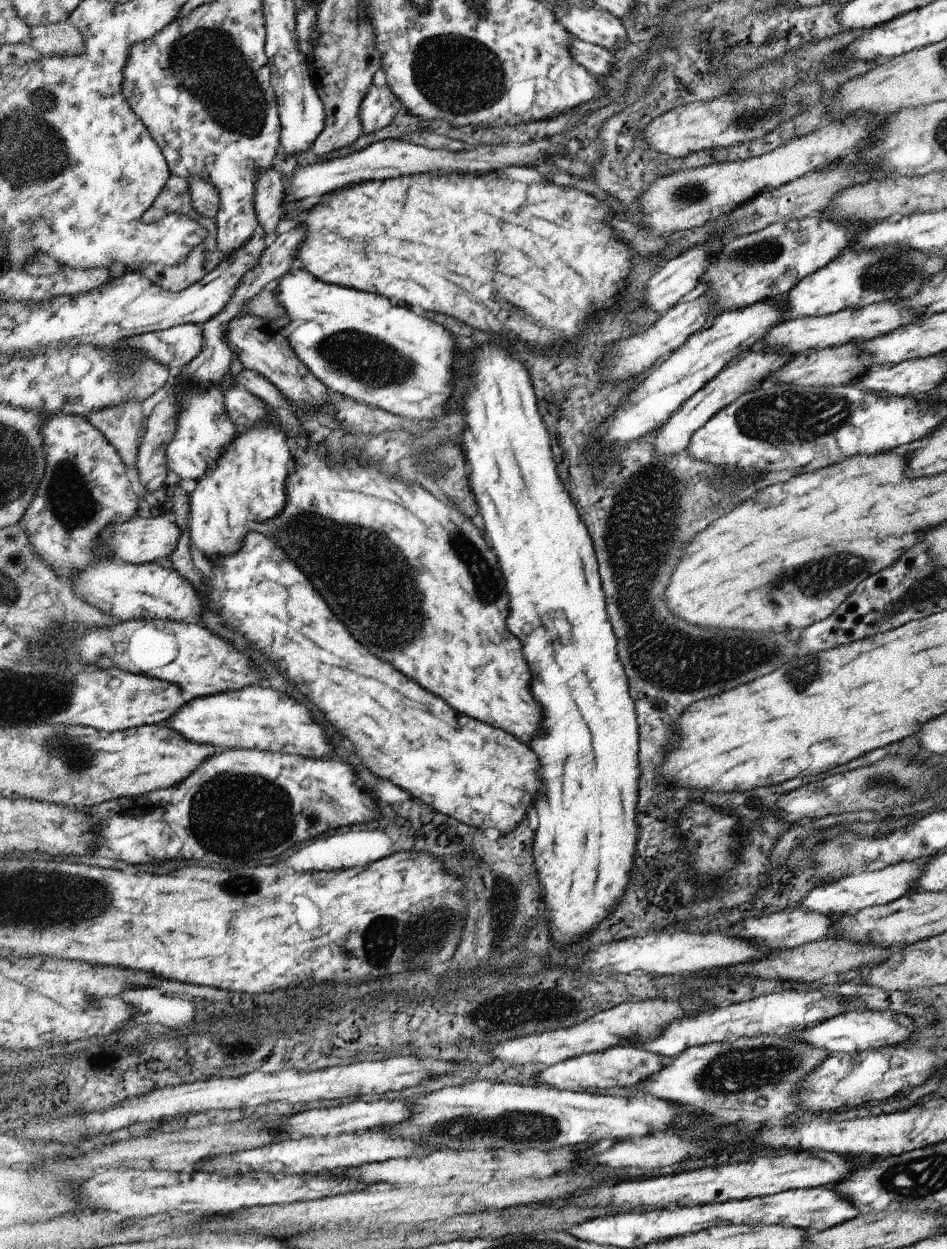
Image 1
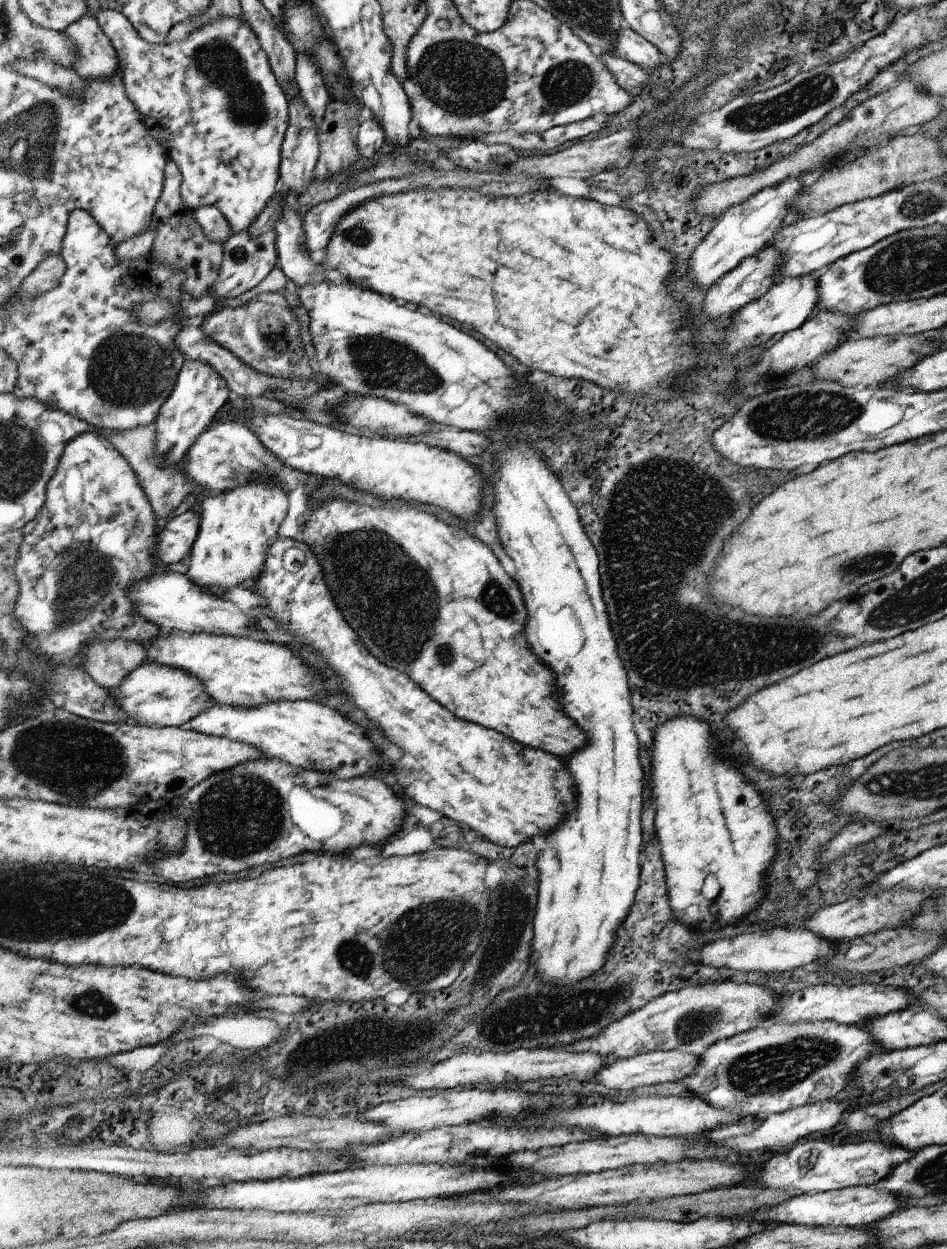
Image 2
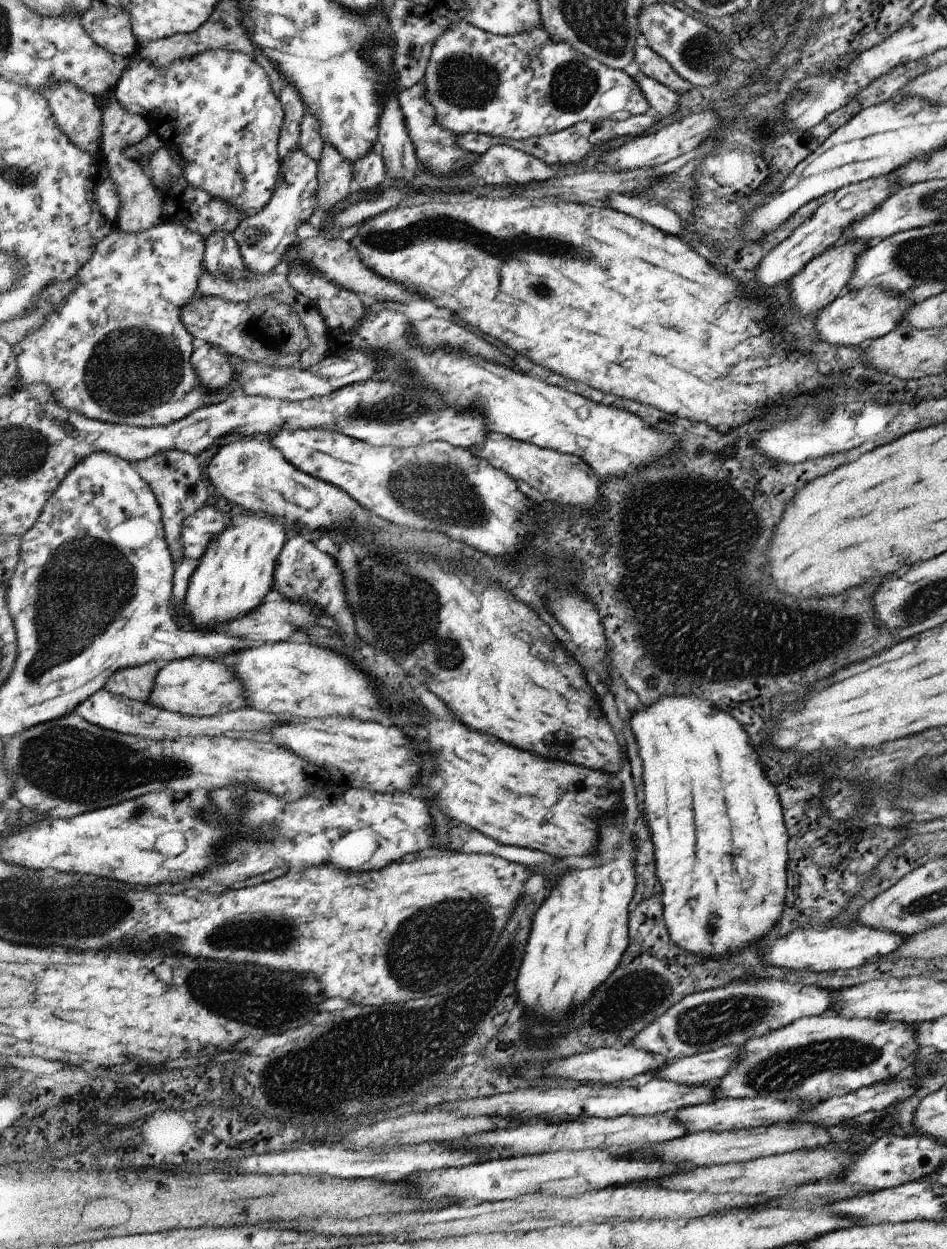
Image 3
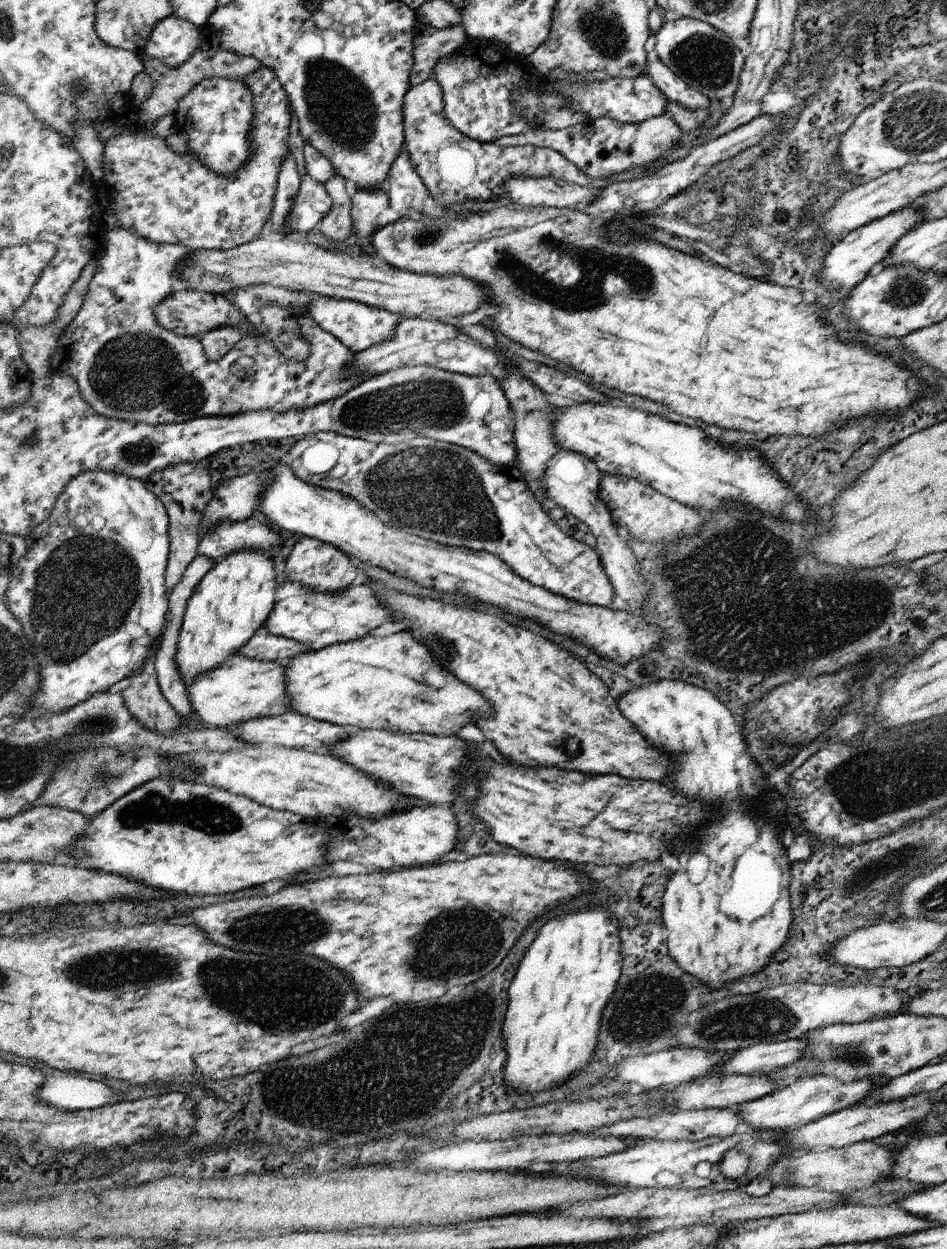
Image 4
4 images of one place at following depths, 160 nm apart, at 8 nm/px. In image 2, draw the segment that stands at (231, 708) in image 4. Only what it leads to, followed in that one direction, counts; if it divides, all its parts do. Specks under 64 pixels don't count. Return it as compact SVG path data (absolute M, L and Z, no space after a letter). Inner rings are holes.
M155 661L143 664L130 673L125 682L114 692L118 705L130 716L134 724L147 725L148 727L186 727L187 723L197 718L201 713L213 708L217 702L209 694L204 682L193 673L184 668L162 665Z

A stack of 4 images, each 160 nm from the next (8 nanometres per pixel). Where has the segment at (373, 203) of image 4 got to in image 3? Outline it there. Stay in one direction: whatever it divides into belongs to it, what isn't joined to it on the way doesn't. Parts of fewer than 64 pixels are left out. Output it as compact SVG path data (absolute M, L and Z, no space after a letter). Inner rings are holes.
M371 148L362 159L352 163L352 174L349 182L350 191L371 190L385 180L382 159L377 148Z

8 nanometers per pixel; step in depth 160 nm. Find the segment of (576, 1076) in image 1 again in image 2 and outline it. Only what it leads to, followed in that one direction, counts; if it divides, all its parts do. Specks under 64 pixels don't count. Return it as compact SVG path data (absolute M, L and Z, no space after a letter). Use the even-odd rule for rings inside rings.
M649 1051L632 1057L616 1058L610 1065L601 1067L591 1079L602 1084L605 1088L614 1088L629 1094L634 1088L639 1086L682 1081L686 1076L692 1075L694 1068L698 1064L697 1055L691 1055L681 1051Z

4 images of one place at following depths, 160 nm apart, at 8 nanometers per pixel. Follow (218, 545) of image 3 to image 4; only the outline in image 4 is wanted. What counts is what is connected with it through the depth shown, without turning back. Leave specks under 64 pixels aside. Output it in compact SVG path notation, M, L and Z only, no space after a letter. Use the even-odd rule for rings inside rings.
M237 550L231 552L223 562L217 561L215 568L199 582L189 600L184 626L179 636L177 662L179 672L188 683L199 674L217 670L226 663L254 636L255 630L266 623L273 611L275 574L273 562L267 552L259 550Z

